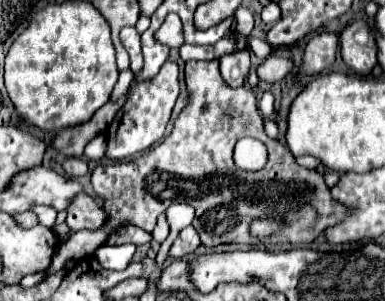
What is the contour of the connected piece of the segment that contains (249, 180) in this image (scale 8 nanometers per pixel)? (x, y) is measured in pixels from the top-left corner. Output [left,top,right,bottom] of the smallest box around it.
[50,59,348,273]

